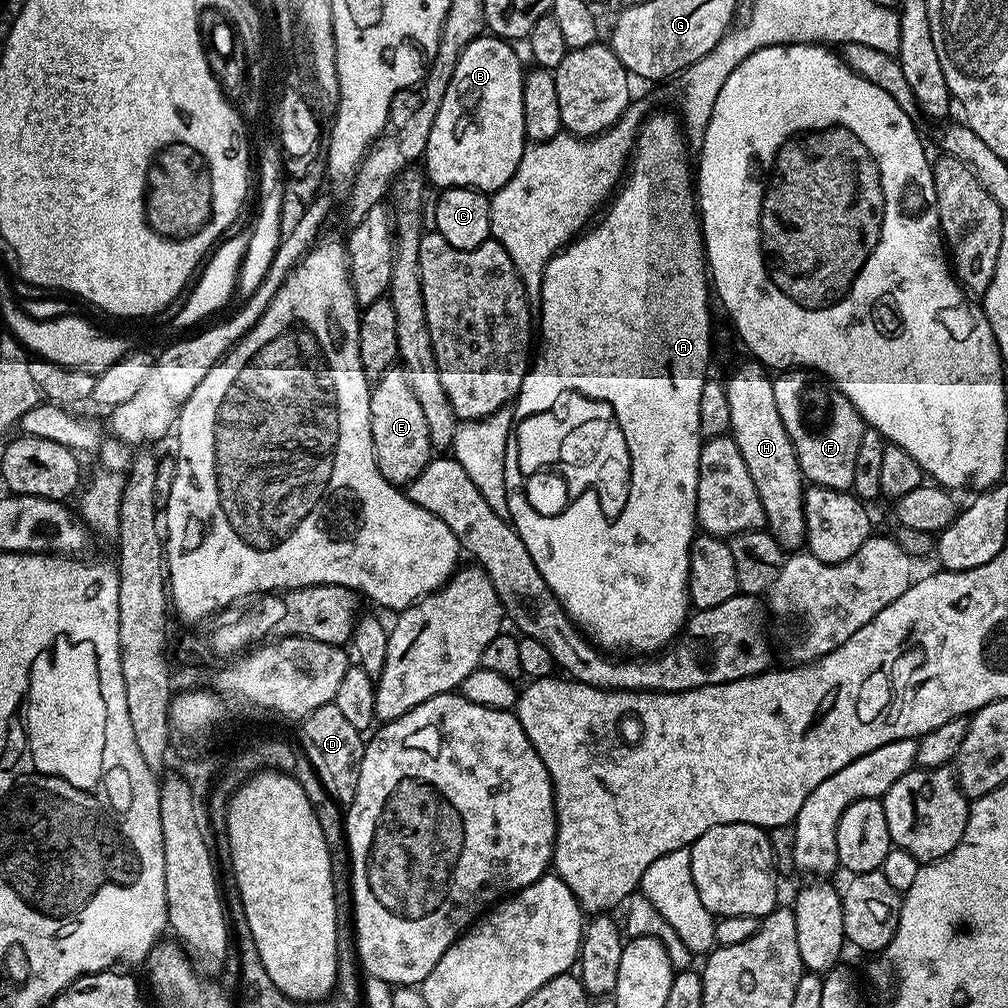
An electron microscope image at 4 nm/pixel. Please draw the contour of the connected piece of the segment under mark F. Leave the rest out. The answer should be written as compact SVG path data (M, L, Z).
M784 370L777 376L780 377L772 380L774 402L778 402L778 415L782 417L782 426L786 426L786 434L790 434L790 442L805 481L812 486L826 486L839 492L849 491L854 482L854 461L866 427L864 419L858 410L854 410L850 398L843 396L835 384L811 370Z

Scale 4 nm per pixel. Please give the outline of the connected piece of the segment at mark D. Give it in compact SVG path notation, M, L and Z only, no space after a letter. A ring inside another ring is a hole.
M336 703L318 706L310 715L299 721L300 740L298 747L304 757L314 766L322 786L336 799L337 804L347 806L352 803L358 790L358 770L364 757L365 737L338 710Z

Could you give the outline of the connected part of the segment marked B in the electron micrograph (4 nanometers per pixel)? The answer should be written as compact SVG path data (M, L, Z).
M482 34L477 40L471 40L466 50L462 50L454 66L450 86L446 86L442 106L438 106L438 118L434 118L434 126L430 126L430 138L422 157L423 171L431 183L433 180L437 184L437 189L475 188L478 192L491 194L514 178L514 170L518 170L518 162L522 162L526 147L522 122L522 90L526 68L520 65L520 56L512 48L515 47L507 40Z

